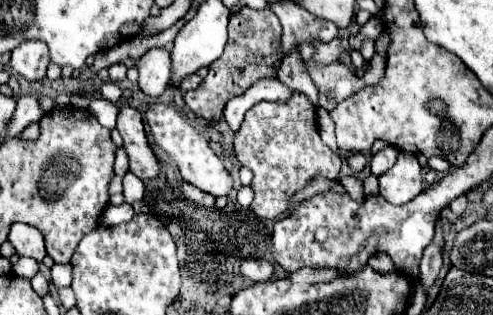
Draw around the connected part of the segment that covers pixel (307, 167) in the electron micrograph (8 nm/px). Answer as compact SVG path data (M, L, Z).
M291 96L287 102L259 102L245 114L241 130L235 134L235 156L241 164L253 170L253 192L255 200L251 210L261 218L279 218L289 210L291 198L317 176L335 180L341 170L341 158L323 144L317 128L317 112L307 96Z

